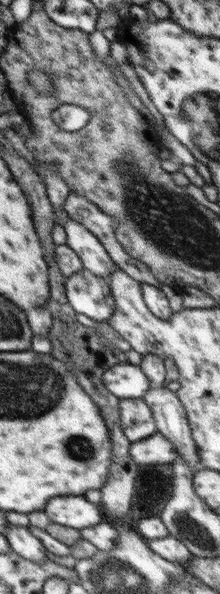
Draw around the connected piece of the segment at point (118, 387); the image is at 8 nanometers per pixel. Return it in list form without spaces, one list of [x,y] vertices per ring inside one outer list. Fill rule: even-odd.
[[[131,363],[113,365],[102,375],[102,381],[120,400],[142,398],[151,388],[143,370]]]

